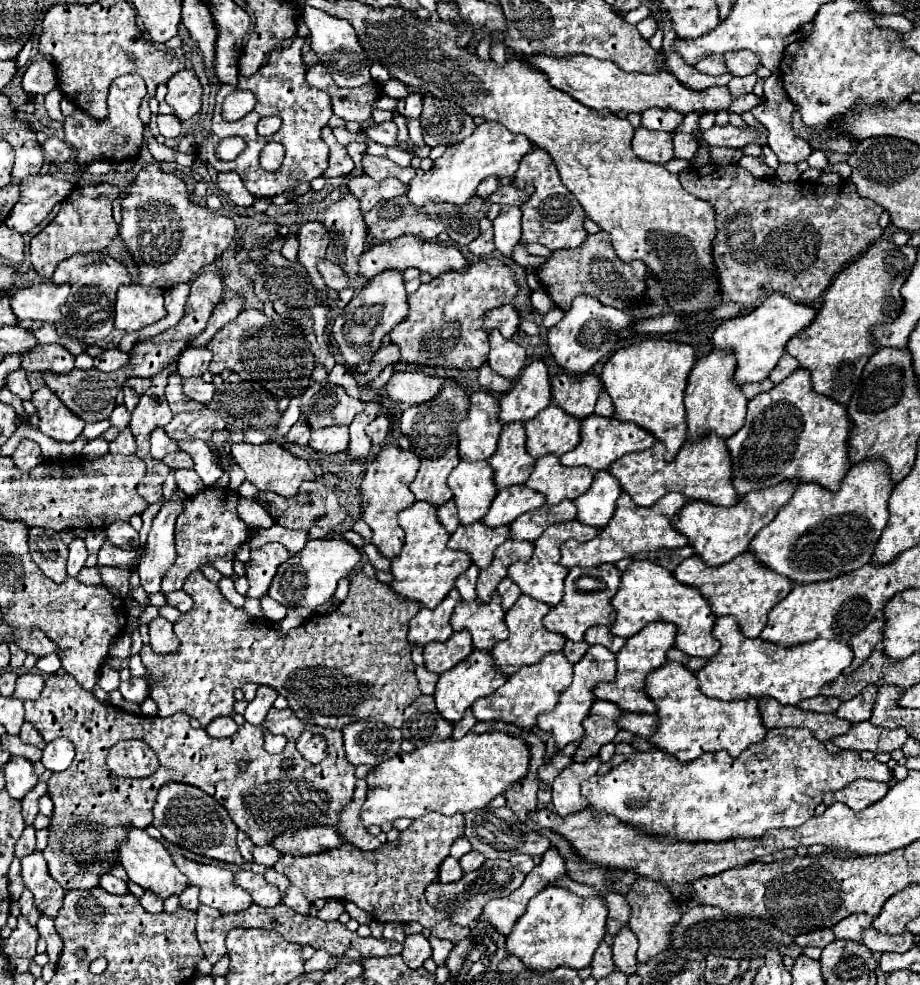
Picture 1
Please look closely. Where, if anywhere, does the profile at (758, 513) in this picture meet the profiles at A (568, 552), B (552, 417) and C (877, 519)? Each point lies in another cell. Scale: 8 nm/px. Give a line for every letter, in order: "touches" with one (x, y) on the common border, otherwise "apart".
A: touches (676, 528)
B: apart
C: touches (773, 518)

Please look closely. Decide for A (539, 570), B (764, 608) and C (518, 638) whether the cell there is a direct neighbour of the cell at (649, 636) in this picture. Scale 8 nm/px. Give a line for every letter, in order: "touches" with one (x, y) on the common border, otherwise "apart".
A: apart
B: apart
C: apart

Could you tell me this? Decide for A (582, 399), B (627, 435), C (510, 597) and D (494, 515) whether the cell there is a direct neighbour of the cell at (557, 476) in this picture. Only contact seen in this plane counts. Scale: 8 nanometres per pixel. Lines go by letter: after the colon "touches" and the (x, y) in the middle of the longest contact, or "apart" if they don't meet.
A: apart
B: touches (575, 466)
C: apart
D: touches (536, 491)

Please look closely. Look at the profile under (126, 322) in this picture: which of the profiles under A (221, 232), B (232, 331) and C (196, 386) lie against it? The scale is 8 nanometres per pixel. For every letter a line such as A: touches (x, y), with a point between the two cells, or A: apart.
A: touches (151, 285)
B: apart
C: apart

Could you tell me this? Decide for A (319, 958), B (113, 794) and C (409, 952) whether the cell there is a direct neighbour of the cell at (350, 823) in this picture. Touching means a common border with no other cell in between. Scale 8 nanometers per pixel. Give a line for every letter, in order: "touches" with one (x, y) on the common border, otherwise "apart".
A: apart
B: touches (339, 818)
C: apart

